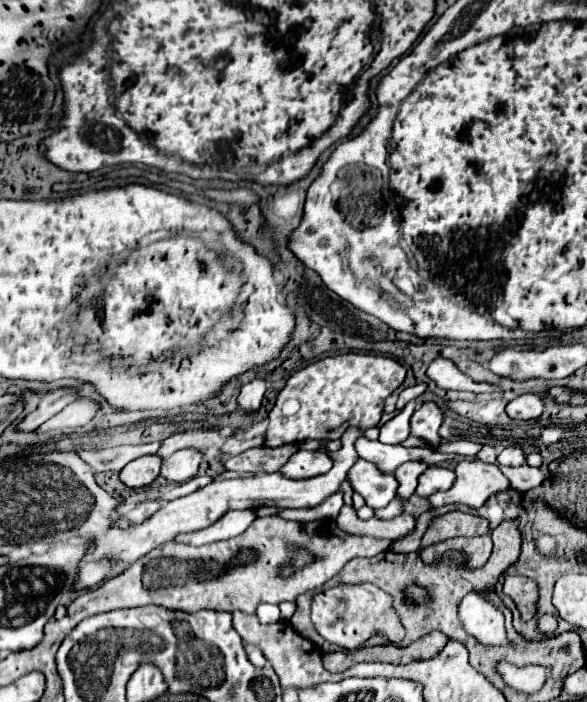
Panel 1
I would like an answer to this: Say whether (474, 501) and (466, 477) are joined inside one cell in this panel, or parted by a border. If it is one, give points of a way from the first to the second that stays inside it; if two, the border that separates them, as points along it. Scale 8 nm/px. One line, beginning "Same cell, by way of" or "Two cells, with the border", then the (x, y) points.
Same cell, by way of (474, 489)

